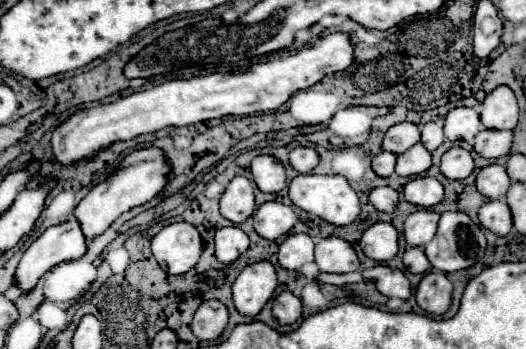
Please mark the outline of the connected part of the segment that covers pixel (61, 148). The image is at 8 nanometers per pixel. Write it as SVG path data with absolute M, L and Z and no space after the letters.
M331 33L319 39L313 47L303 47L295 55L281 57L277 61L257 63L255 69L245 73L211 73L191 79L165 81L149 91L117 99L115 103L73 113L65 123L61 123L53 131L51 151L59 163L69 165L79 159L95 155L99 149L115 141L133 139L141 133L153 133L163 127L173 125L183 127L225 115L255 115L277 111L295 91L319 83L325 75L345 71L351 63L353 63L353 43L349 35Z

